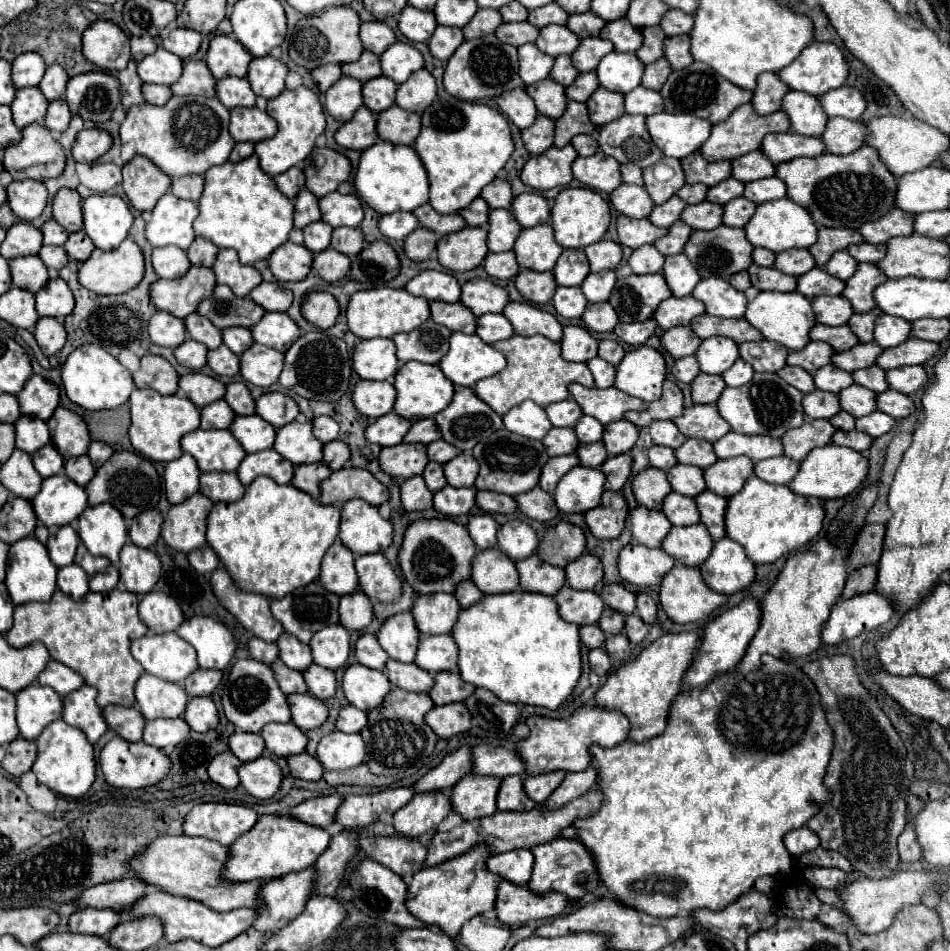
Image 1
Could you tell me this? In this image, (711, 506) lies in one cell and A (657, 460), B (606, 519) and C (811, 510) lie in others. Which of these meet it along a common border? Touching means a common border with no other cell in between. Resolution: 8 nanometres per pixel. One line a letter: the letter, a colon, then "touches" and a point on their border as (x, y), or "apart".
A: apart
B: apart
C: touches (724, 516)

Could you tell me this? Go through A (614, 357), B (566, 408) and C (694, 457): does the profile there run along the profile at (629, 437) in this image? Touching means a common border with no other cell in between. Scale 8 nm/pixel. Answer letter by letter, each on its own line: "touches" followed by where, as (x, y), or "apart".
A: apart
B: apart
C: apart

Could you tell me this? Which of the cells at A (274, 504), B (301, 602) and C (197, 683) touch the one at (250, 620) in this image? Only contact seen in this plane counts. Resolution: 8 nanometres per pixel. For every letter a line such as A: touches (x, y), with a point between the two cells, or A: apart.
A: touches (238, 587)
B: touches (274, 616)
C: apart

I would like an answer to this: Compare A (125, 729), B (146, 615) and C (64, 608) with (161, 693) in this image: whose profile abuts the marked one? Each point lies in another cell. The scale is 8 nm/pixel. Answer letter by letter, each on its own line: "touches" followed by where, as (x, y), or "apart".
A: touches (140, 713)
B: apart
C: touches (134, 688)

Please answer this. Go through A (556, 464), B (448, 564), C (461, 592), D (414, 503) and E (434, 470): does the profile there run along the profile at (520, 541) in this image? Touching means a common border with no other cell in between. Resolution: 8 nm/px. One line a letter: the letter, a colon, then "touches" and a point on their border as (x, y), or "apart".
A: apart
B: apart
C: apart
D: apart
E: apart

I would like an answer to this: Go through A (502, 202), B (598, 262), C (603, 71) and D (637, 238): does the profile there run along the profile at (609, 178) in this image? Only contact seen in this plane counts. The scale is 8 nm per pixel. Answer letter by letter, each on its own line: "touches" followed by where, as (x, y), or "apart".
A: apart
B: apart
C: apart
D: apart

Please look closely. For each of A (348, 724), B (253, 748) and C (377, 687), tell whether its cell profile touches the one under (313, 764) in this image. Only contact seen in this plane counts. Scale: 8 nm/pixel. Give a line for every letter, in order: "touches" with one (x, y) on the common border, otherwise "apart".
A: apart
B: apart
C: apart

